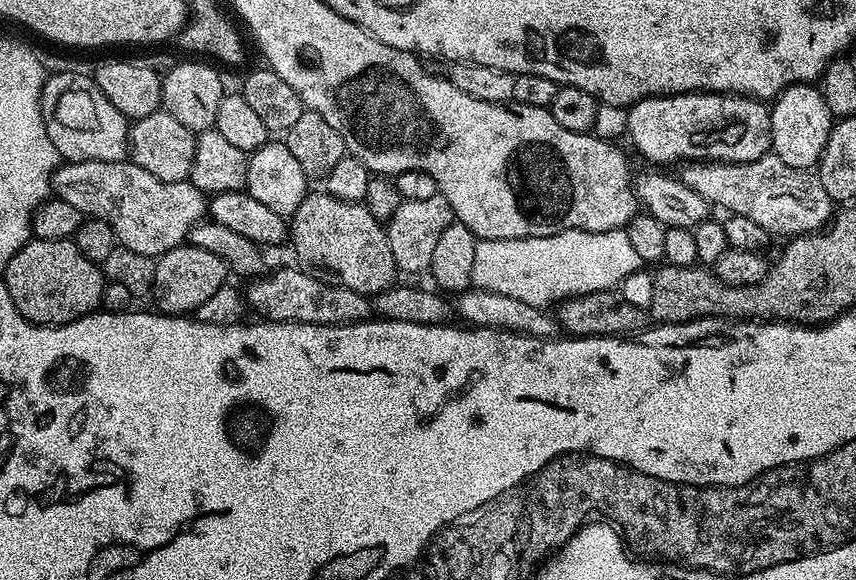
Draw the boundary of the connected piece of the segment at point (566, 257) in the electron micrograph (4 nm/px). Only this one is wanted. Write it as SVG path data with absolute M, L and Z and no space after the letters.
M566 230L553 236L526 238L525 240L480 240L474 250L474 274L472 284L494 294L506 294L510 298L519 298L530 302L530 306L547 309L572 296L590 294L598 290L612 290L617 287L623 276L632 276L642 268L642 262L630 246L627 231L610 230L609 232L583 232Z

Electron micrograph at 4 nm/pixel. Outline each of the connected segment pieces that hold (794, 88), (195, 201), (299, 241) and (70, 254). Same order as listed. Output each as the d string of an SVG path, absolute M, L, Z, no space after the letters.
M815 83L791 84L770 104L770 130L772 131L771 151L786 166L815 169L826 150L834 117L826 106L823 91Z
M131 159L114 162L98 162L97 160L73 160L61 163L52 172L51 191L55 199L70 202L81 217L101 220L114 230L119 247L134 250L134 254L146 254L153 258L165 256L170 250L179 248L185 243L190 230L201 223L206 216L206 196L192 185L191 179L178 182L162 182L154 178L142 166L133 164Z
M323 190L309 191L302 206L298 206L298 210L290 218L290 244L291 240L292 252L297 260L295 263L322 282L346 286L346 290L354 290L369 298L376 297L397 283L398 269L394 262L394 254L390 254L390 242L385 225L376 220L363 203L339 200Z
M32 238L27 244L22 245L18 254L14 254L14 258L10 258L8 265L2 269L2 282L6 286L6 290L10 290L10 298L14 302L14 306L30 324L51 326L69 324L97 311L100 308L106 277L101 265L86 258L86 254L82 254L82 250L78 250L75 239L37 240Z

